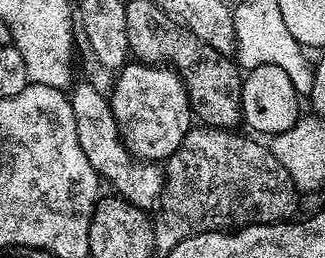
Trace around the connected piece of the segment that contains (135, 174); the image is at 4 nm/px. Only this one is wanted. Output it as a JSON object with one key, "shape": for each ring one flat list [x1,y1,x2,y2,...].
{"shape":[[86,82,76,86,68,94,72,104,72,116,76,116,76,136,80,139,80,148,84,148,84,156,88,156,88,164,92,164,99,179,106,181,107,178,114,185,113,193,127,200,142,200,138,198,144,197,146,190,161,191,163,167,153,162,141,161,126,149,122,137,118,135,109,97]]}

